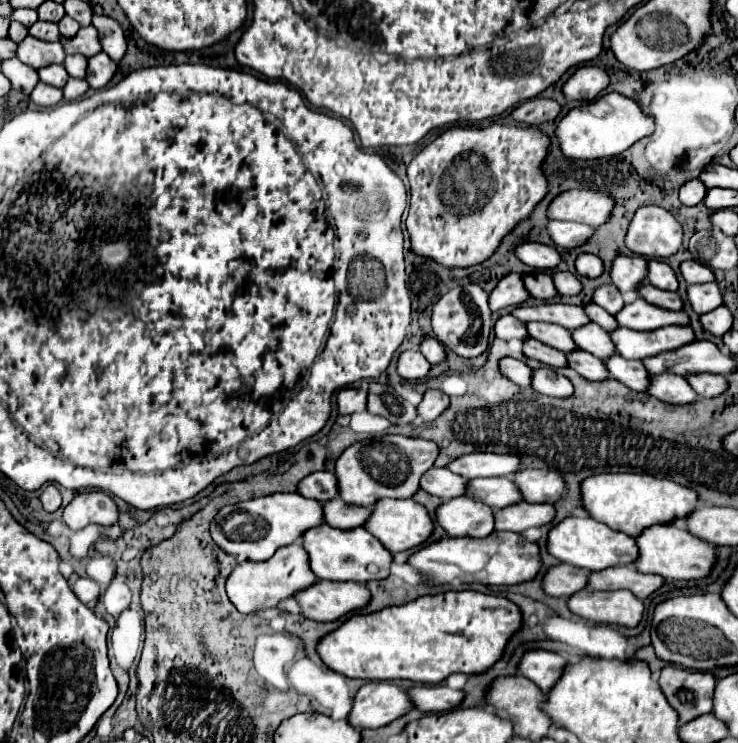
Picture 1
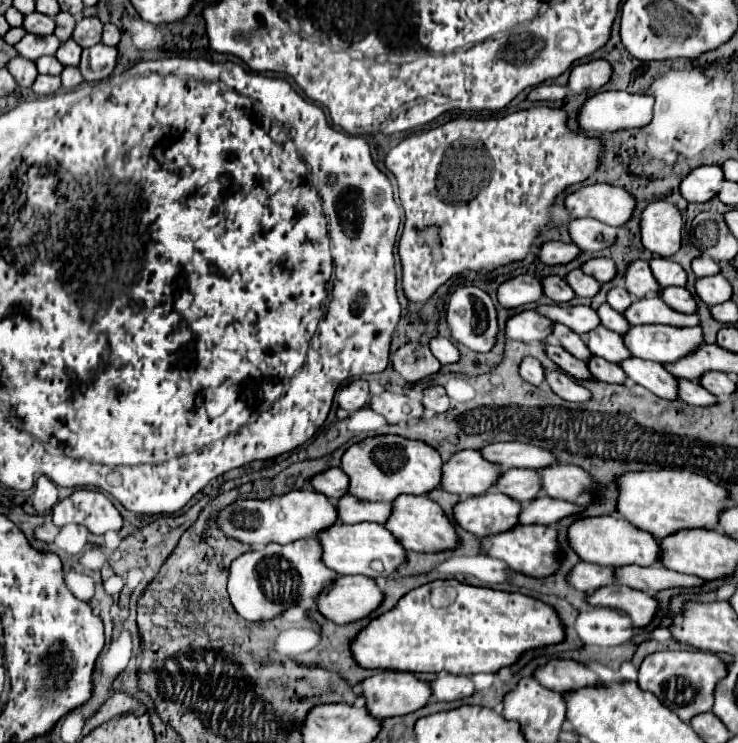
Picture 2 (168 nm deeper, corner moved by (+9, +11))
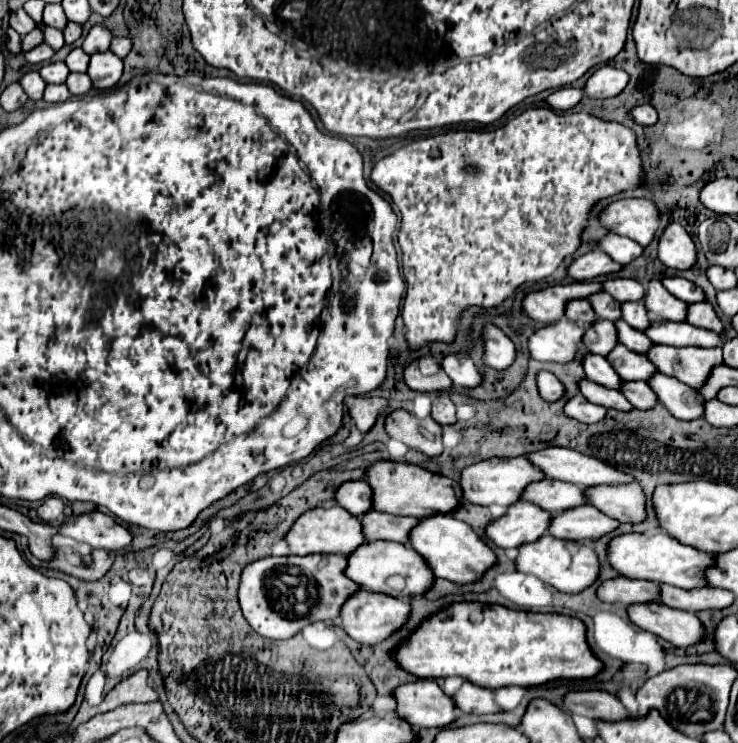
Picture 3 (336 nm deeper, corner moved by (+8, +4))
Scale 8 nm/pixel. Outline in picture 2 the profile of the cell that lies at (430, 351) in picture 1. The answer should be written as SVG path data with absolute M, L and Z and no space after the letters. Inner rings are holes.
M431 338L429 340L429 350L433 352L433 356L441 362L441 364L449 364L449 362L457 362L459 360L459 350L451 344L449 338Z

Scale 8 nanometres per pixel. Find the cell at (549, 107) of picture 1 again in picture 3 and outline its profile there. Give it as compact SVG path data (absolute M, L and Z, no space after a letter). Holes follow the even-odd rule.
M562 87L548 97L548 105L560 111L574 109L580 101L582 101L582 89L576 89L576 87Z

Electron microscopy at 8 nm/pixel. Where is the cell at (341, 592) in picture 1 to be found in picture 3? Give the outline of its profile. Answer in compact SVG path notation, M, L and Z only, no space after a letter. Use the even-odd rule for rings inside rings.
M358 591L348 603L342 607L342 629L358 643L362 645L378 645L398 629L402 629L408 621L410 615L410 603L390 597L390 595L380 595L380 593L368 593L368 591Z

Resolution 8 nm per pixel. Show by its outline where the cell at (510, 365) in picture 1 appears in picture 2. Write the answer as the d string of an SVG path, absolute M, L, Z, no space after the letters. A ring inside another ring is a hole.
M525 356L519 364L519 374L525 382L533 384L533 386L541 386L543 384L543 378L545 378L545 370L543 366L539 364L537 358L531 358L531 356Z

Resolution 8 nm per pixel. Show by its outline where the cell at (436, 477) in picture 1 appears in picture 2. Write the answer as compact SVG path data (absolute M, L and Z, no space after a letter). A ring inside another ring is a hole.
M463 450L443 464L441 488L461 498L485 494L501 474L501 466L483 460L479 450Z

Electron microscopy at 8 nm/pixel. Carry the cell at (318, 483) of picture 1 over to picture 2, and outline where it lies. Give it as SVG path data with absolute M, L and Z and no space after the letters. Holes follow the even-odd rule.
M329 468L329 470L315 474L309 480L309 484L313 486L315 492L321 492L335 502L339 500L339 496L347 492L347 474L341 468Z

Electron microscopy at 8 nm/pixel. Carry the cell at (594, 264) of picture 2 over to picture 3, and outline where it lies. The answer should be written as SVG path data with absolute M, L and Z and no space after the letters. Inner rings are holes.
M608 279L604 283L606 293L610 293L616 301L626 303L626 301L642 301L646 295L646 289L640 281L634 279Z

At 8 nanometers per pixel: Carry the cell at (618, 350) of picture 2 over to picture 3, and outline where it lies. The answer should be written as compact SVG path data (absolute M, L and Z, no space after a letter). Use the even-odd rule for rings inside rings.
M618 345L616 351L612 351L612 355L608 355L606 359L614 365L616 373L624 381L650 381L658 373L658 369L650 363L646 355L636 355L624 345Z

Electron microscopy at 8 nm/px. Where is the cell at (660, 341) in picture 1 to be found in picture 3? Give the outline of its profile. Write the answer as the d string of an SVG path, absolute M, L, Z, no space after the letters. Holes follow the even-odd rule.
M652 347L648 351L648 359L660 367L660 373L676 377L678 381L686 383L692 389L704 387L706 379L710 377L712 369L722 365L722 349L700 349L700 347Z

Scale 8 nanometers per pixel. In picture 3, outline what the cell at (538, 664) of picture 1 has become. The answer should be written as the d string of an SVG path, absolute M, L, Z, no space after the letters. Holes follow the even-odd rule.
M570 691L564 697L564 709L572 715L584 715L594 721L624 721L632 715L606 691Z

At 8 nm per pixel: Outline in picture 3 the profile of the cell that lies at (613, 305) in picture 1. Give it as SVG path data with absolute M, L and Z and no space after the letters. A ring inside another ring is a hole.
M622 303L622 307L624 307L622 319L630 327L634 327L638 331L646 331L650 327L650 319L648 319L648 311L646 311L644 303Z

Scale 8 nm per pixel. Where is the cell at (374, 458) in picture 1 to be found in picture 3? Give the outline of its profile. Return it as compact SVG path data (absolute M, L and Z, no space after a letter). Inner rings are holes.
M378 461L368 469L366 481L372 485L374 491L374 509L388 511L392 515L410 515L418 519L428 519L434 515L454 513L462 503L460 483L410 463Z

